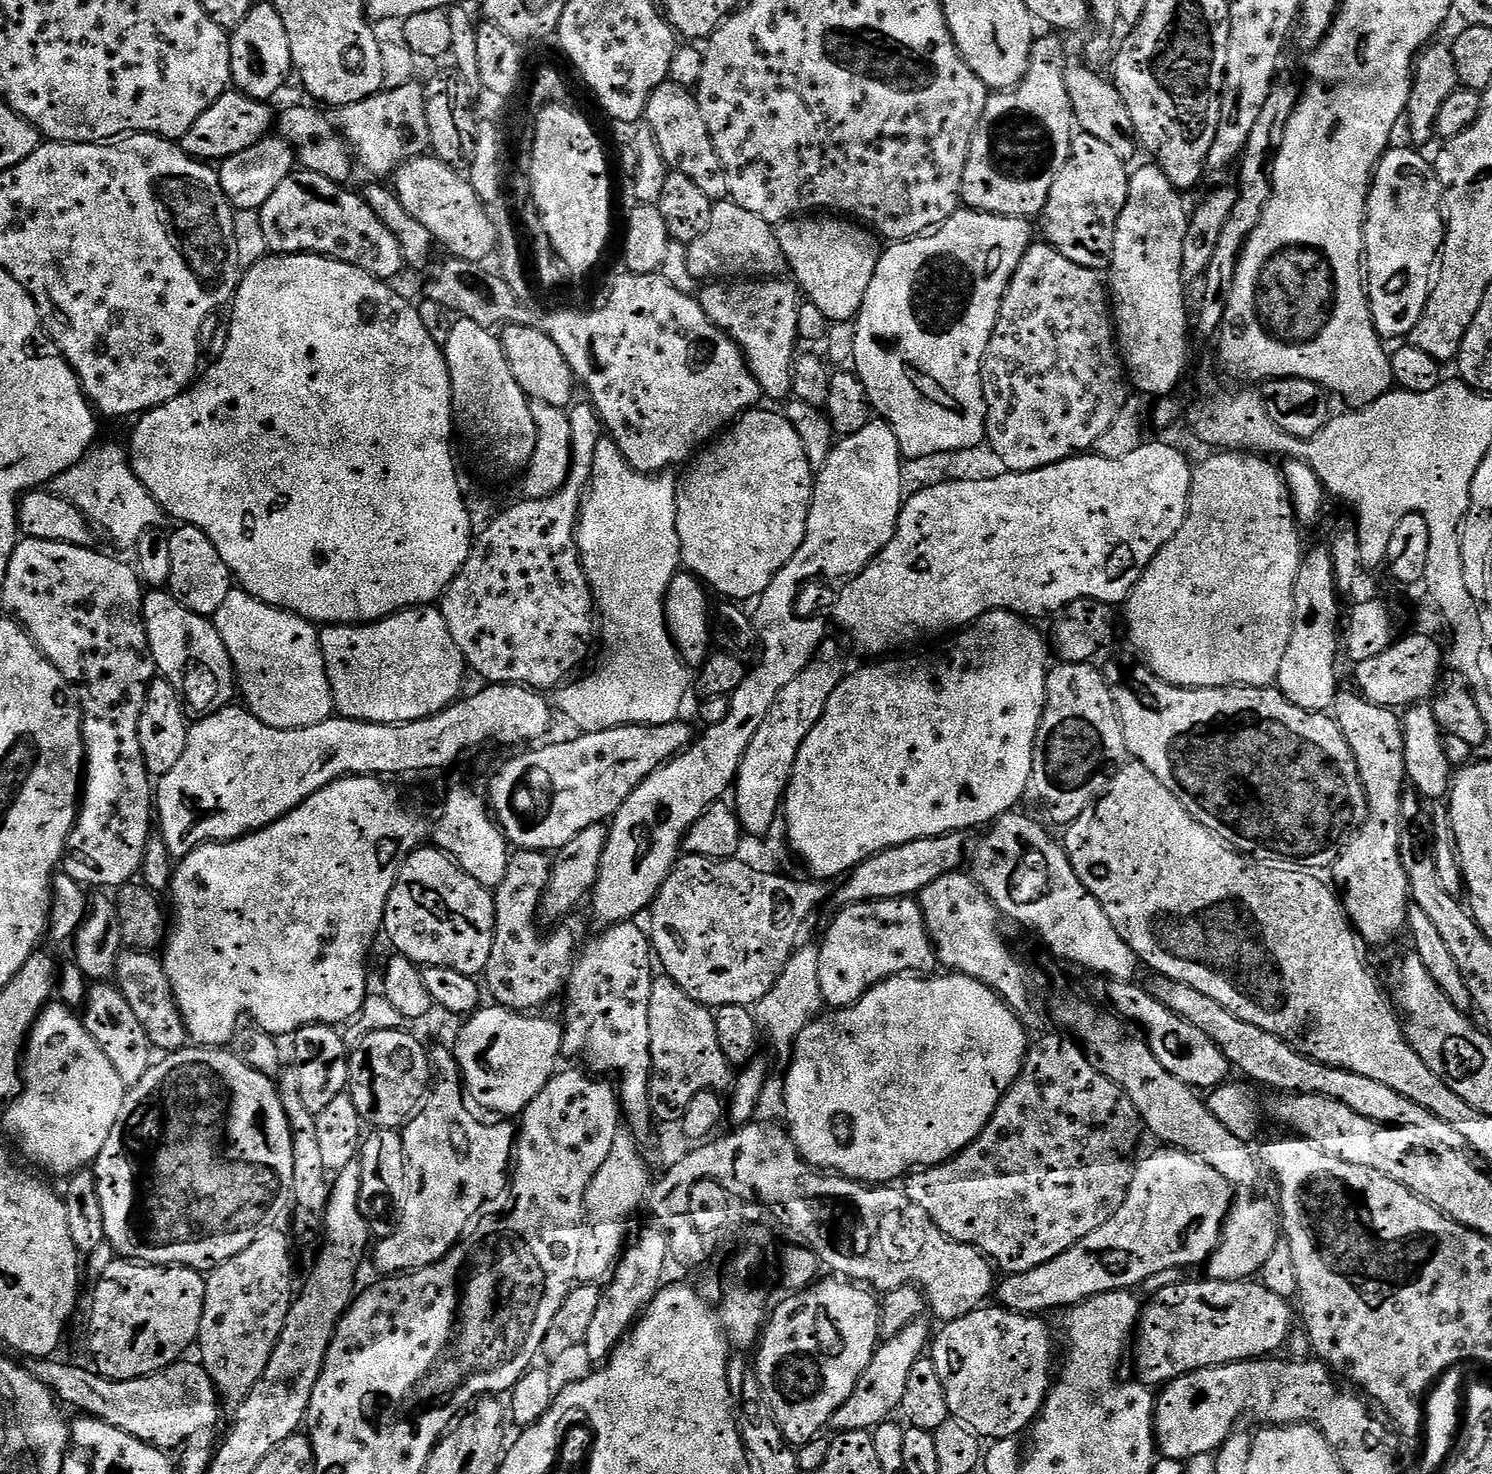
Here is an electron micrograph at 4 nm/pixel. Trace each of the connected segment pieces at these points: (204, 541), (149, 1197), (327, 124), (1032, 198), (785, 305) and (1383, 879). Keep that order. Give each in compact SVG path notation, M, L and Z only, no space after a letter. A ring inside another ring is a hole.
M192 524L183 525L177 527L177 529L177 532L173 531L170 535L170 578L168 579L168 588L172 597L186 610L190 610L199 616L215 617L218 606L222 606L222 602L226 602L226 594L234 591L233 574L226 566L226 562L222 562L222 554L218 554L218 550L214 550L214 542L210 542L210 538L205 532L198 530Z
M185 1046L169 1052L160 1060L157 1059L150 1070L146 1070L146 1078L142 1078L142 1082L131 1085L127 1089L124 1097L124 1105L118 1114L118 1122L114 1122L114 1130L110 1130L110 1138L106 1138L106 1146L102 1146L102 1154L98 1154L98 1158L94 1162L94 1171L96 1173L96 1189L98 1190L98 1202L102 1204L102 1222L104 1223L105 1241L116 1251L117 1257L141 1264L150 1264L153 1266L183 1266L186 1268L194 1268L197 1270L211 1270L219 1264L224 1264L230 1258L234 1258L234 1254L242 1254L242 1250L246 1250L246 1246L250 1246L250 1242L254 1242L254 1238L258 1238L262 1233L268 1232L277 1227L287 1210L288 1204L293 1203L292 1187L294 1186L294 1142L290 1134L290 1122L286 1118L286 1110L282 1110L282 1098L280 1097L280 1089L277 1081L271 1076L256 1072L250 1066L246 1066L246 1062L242 1062L232 1051L225 1050L223 1047L210 1048L207 1046Z
M413 82L388 88L357 104L346 104L340 120L340 137L332 120L319 107L296 104L278 116L278 135L294 151L299 167L305 172L322 174L335 184L347 185L352 176L352 152L372 178L388 178L401 166L419 160L430 148L430 126L426 126L426 94L424 84ZM348 144L352 152L348 149ZM389 175L389 176L388 176ZM388 176L388 177L384 177Z
M1056 34L1048 35L1052 36L1044 36L1041 40L1039 37L1033 43L1028 73L1024 79L1016 87L993 91L988 97L986 110L972 139L960 191L961 201L973 212L989 212L995 216L1039 217L1050 198L1058 174L1070 158L1074 139L1072 127L1075 129L1078 121L1066 86L1069 65L1064 64L1064 44L1060 41L1063 39Z
M720 278L715 282L707 283L699 291L698 299L700 305L705 310L706 314L714 322L716 326L722 329L726 335L728 335L734 343L740 348L740 352L744 355L744 361L748 364L748 369L754 374L754 378L760 386L760 391L765 397L768 396L772 400L784 400L787 401L792 396L792 365L796 363L796 357L798 355L798 349L796 344L800 340L798 322L799 322L799 310L802 305L802 296L798 291L797 285L788 278Z
M1356 690L1337 691L1334 719L1356 759L1360 781L1368 799L1368 817L1360 823L1359 828L1352 833L1347 843L1339 849L1336 862L1331 865L1330 873L1332 872L1333 878L1336 879L1335 887L1344 888L1344 892L1342 891L1344 911L1352 921L1357 937L1365 945L1388 944L1400 931L1402 933L1405 931L1410 907L1408 875L1402 866L1402 854L1400 853L1402 798L1406 791L1408 778L1408 770L1404 761L1404 725L1401 717L1393 709L1372 704Z

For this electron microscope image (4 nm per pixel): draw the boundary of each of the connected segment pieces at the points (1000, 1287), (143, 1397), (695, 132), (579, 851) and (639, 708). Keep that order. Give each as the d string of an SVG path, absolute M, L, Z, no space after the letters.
M1160 1146L1157 1149L1133 1167L1126 1202L1118 1206L1118 1214L1114 1214L1110 1222L1098 1226L1094 1234L1086 1234L1082 1242L1070 1246L1070 1250L1058 1254L1058 1258L1042 1266L1034 1266L1034 1270L1005 1275L994 1289L995 1303L1009 1312L1020 1312L1024 1316L1048 1314L1044 1312L1051 1308L1067 1310L1092 1296L1139 1289L1150 1274L1161 1273L1162 1270L1175 1267L1188 1270L1191 1264L1203 1265L1224 1235L1224 1219L1232 1209L1234 1186L1222 1178L1214 1166L1206 1166L1206 1162L1181 1148Z
M32 1358L27 1361L26 1367L33 1378L49 1388L61 1405L69 1404L70 1407L77 1408L75 1410L77 1413L93 1416L110 1426L118 1426L118 1430L126 1430L126 1434L134 1434L134 1438L142 1438L142 1442L152 1444L156 1448L179 1449L195 1441L192 1440L195 1436L204 1436L207 1432L214 1431L220 1424L221 1397L212 1384L212 1379L206 1374L204 1365L199 1362L191 1364L188 1358L181 1359L149 1376L133 1380L111 1380L91 1367L88 1369L80 1364L63 1364L60 1358Z
M671 82L658 86L658 90L650 94L646 124L655 134L658 148L662 150L671 171L686 174L686 178L695 182L702 189L702 194L713 202L729 199L728 179L722 158L718 158L718 150L714 150L710 130L706 130L706 118L702 118L702 110L689 89Z
M607 823L586 826L586 830L581 830L575 838L570 838L566 846L556 849L550 860L552 873L548 879L548 889L544 891L544 896L540 900L539 919L545 925L556 926L569 919L568 915L587 901L592 895L592 889L598 882L598 870L602 862L602 854L606 850L608 841Z
M611 438L600 441L592 483L577 519L577 544L599 623L604 623L604 657L589 676L565 683L554 699L559 715L561 712L577 733L631 724L669 724L681 715L680 707L688 696L690 668L676 647L670 621L664 614L668 587L682 568L677 528L678 480L672 475L668 470L658 475L634 471Z

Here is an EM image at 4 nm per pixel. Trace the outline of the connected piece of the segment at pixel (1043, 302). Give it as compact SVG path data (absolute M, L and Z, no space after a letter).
M1033 242L1028 245L1022 262L1016 267L1016 273L1012 275L1012 281L1004 292L1004 297L998 310L998 318L994 326L994 334L988 343L988 349L984 355L984 368L980 372L984 380L984 401L988 407L988 422L986 425L986 440L992 444L994 451L1006 462L1010 472L1029 472L1038 470L1042 466L1050 466L1054 462L1062 462L1071 456L1078 456L1095 449L1098 438L1114 423L1114 418L1126 406L1130 395L1130 380L1126 375L1126 369L1118 347L1118 337L1114 323L1114 308L1110 303L1110 292L1100 281L1101 273L1094 268L1078 266L1070 262L1047 242Z

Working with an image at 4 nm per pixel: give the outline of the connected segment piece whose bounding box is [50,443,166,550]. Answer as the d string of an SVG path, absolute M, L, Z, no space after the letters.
M102 444L93 447L92 451L87 452L77 464L70 466L70 470L58 474L58 478L52 480L50 488L63 500L70 501L97 529L100 527L118 547L132 550L146 530L161 527L165 523L163 520L166 520L166 513L152 497L150 490L142 486L138 474L132 469L129 453L125 449L123 452L116 444Z

